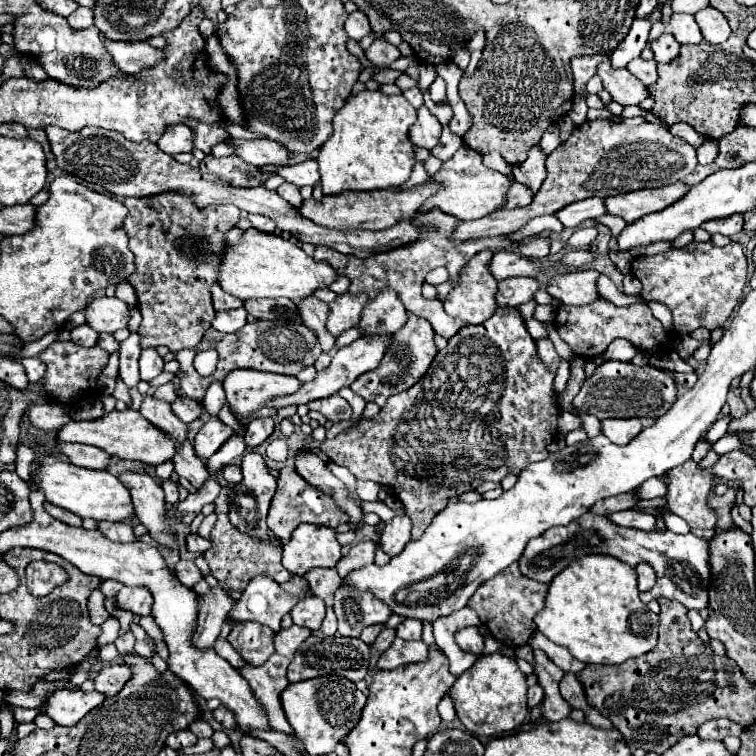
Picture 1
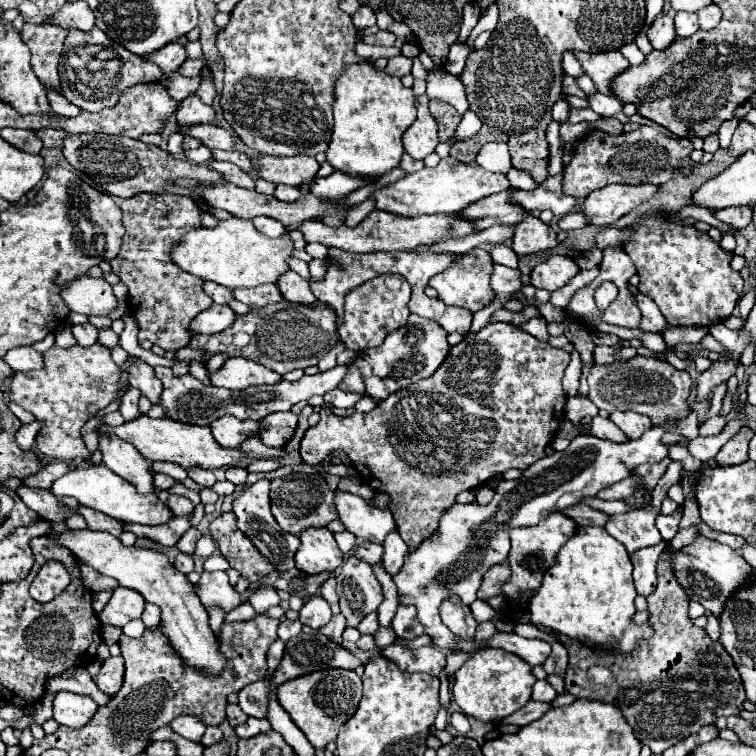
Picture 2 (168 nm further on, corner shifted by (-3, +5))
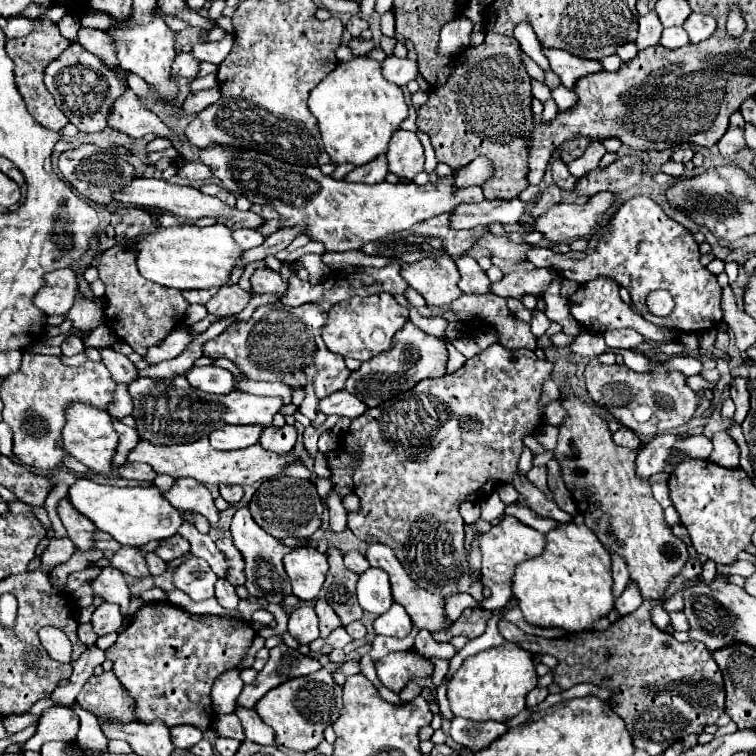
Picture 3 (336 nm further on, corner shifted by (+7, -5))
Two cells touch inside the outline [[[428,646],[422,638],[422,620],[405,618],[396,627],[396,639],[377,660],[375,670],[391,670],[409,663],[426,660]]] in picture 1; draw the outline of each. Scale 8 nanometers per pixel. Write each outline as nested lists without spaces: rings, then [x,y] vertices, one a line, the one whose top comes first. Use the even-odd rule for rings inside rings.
[[[405,618],[405,620],[396,627],[396,638],[401,638],[409,642],[422,640],[422,620]]]
[[[396,638],[391,647],[379,656],[375,670],[391,670],[411,662],[419,663],[420,660],[426,660],[427,656],[428,646],[423,639],[409,642]]]

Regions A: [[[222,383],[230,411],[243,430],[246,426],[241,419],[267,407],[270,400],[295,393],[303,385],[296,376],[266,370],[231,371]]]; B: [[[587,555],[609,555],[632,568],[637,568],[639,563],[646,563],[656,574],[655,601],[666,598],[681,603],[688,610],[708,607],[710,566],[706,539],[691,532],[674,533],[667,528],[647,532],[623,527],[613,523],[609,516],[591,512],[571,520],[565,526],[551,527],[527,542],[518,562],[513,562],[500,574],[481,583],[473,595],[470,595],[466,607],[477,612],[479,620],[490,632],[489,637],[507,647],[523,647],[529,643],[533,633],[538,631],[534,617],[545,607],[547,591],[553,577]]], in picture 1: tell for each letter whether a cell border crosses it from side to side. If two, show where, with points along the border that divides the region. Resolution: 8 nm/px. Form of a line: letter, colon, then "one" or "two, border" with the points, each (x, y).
A: one
B: two, border (518, 562), (519, 569), (524, 574), (530, 578), (549, 583)

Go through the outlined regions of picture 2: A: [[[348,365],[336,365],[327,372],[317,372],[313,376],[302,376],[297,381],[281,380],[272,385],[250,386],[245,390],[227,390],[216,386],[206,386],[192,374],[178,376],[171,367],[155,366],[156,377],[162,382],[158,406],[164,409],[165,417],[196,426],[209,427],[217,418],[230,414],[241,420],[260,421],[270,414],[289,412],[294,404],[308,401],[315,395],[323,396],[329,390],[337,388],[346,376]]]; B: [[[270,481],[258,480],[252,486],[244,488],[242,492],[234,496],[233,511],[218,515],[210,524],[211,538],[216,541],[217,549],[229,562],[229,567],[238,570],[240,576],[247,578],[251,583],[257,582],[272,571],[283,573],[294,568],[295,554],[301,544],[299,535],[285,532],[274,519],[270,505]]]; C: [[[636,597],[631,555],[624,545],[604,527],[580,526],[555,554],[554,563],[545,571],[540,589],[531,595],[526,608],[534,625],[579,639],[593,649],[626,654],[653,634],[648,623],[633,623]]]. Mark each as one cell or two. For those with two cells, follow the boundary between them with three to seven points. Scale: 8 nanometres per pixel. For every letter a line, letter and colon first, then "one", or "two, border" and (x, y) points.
A: one
B: two, border (233, 511), (237, 528), (251, 541), (252, 545), (259, 551), (273, 570)
C: one

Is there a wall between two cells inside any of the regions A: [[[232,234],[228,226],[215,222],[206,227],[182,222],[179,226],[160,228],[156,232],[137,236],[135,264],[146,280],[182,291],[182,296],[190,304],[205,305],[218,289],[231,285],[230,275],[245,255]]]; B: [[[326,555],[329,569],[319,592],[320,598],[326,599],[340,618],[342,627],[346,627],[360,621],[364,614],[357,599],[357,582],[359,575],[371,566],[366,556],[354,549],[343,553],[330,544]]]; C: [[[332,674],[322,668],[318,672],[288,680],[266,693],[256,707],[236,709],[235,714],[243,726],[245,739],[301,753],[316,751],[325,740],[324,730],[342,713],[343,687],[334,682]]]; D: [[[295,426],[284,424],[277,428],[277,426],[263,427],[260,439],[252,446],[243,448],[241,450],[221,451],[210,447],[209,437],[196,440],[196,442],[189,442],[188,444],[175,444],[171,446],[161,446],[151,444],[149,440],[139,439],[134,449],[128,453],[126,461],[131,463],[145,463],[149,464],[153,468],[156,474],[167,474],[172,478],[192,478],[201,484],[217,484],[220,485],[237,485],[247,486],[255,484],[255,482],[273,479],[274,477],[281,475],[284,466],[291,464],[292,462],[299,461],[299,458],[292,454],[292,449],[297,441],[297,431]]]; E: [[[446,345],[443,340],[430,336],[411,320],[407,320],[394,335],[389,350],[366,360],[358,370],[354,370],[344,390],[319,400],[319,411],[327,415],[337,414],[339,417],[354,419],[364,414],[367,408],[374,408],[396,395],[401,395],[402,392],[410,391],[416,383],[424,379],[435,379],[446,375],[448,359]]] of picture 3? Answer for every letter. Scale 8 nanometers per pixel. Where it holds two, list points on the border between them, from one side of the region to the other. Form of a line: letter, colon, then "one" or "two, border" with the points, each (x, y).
A: two, border (217, 289), (215, 287), (208, 287), (184, 289), (182, 291)
B: two, border (343, 553), (343, 563), (359, 574)
C: two, border (255, 707), (258, 715), (272, 728), (275, 740), (283, 747)
D: two, border (256, 443), (268, 451), (291, 451)
E: two, border (345, 389), (355, 395), (367, 407)

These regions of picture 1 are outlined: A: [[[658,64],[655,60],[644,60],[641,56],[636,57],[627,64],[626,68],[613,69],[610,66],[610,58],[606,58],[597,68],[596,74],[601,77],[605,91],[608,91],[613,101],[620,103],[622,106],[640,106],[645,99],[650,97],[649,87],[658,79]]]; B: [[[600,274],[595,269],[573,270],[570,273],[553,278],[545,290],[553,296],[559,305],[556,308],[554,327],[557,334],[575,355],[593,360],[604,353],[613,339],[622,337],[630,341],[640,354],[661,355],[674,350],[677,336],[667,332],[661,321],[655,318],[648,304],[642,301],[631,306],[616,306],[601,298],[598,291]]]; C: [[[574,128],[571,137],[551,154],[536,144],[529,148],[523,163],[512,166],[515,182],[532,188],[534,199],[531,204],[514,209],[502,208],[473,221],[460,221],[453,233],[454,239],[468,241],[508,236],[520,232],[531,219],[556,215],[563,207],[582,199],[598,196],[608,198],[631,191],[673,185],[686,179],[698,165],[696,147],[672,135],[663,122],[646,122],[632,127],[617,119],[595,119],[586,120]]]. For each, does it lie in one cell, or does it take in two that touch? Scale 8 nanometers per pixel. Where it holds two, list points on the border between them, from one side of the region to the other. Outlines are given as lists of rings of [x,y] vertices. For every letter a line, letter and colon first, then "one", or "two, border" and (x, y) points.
A: two, border (626, 68), (637, 77), (648, 87)
B: two, border (602, 298), (583, 305), (559, 304)
C: two, border (548, 154), (545, 163), (546, 175), (534, 194)

